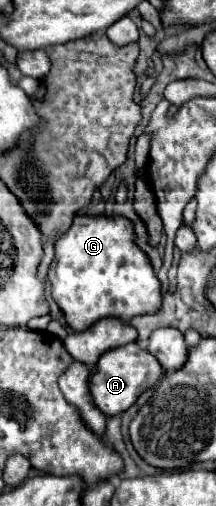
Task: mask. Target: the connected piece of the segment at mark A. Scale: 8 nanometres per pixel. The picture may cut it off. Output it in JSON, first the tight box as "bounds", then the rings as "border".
{"bounds":[88,343,162,417],"border":[[[128,343],[128,345],[106,351],[98,359],[98,363],[90,371],[88,389],[90,389],[96,409],[100,409],[106,417],[114,417],[114,415],[130,409],[148,387],[156,385],[160,375],[162,375],[160,363],[138,343]]]}

